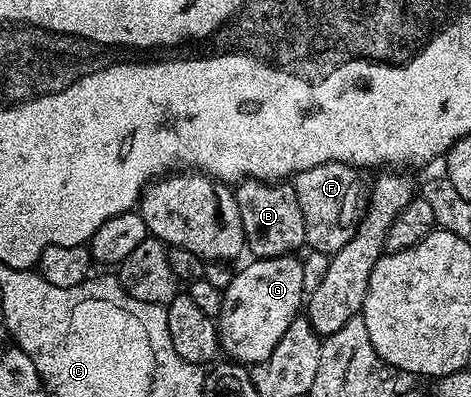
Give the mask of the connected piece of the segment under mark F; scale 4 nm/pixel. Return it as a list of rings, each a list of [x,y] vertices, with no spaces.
[[[325,162],[294,175],[292,185],[300,200],[300,212],[304,212],[306,246],[310,250],[332,255],[352,240],[366,211],[368,182],[362,179],[362,172],[359,167],[343,162]]]

